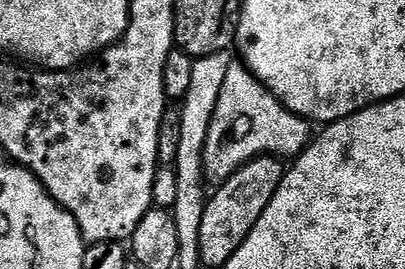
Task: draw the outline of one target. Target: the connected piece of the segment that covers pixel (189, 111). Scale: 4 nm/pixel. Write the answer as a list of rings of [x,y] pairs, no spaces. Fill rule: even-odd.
[[[225,51],[195,58],[192,62],[194,72],[190,78],[190,91],[186,91],[181,111],[181,138],[178,144],[177,159],[174,164],[176,178],[178,179],[178,199],[170,211],[176,219],[178,235],[181,242],[195,242],[200,236],[202,227],[202,211],[206,200],[204,185],[204,148],[206,135],[210,131],[210,119],[214,117],[214,107],[218,105],[218,95],[222,95],[222,83],[226,83],[226,71],[234,63],[231,52]]]

